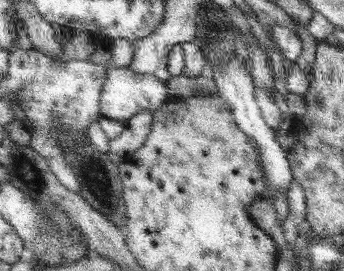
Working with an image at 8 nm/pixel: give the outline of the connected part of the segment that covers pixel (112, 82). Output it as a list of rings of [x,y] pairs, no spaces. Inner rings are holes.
[[[128,67],[110,69],[102,85],[102,93],[100,93],[101,114],[103,117],[114,119],[126,126],[132,116],[144,110],[155,112],[166,102],[167,91],[166,83],[153,75],[138,75],[130,71]]]

